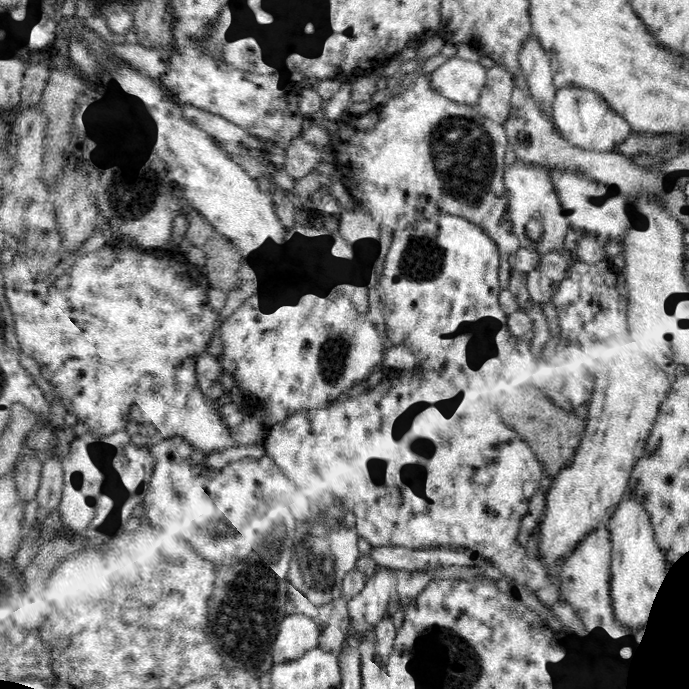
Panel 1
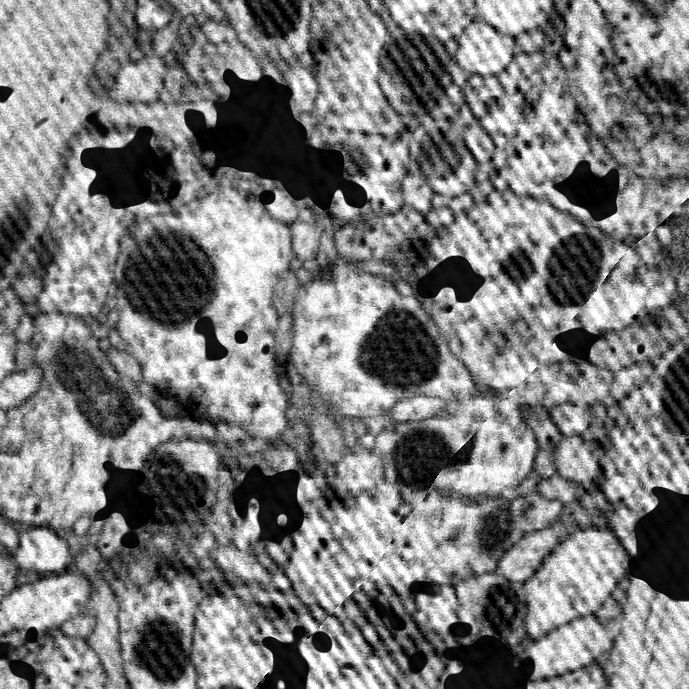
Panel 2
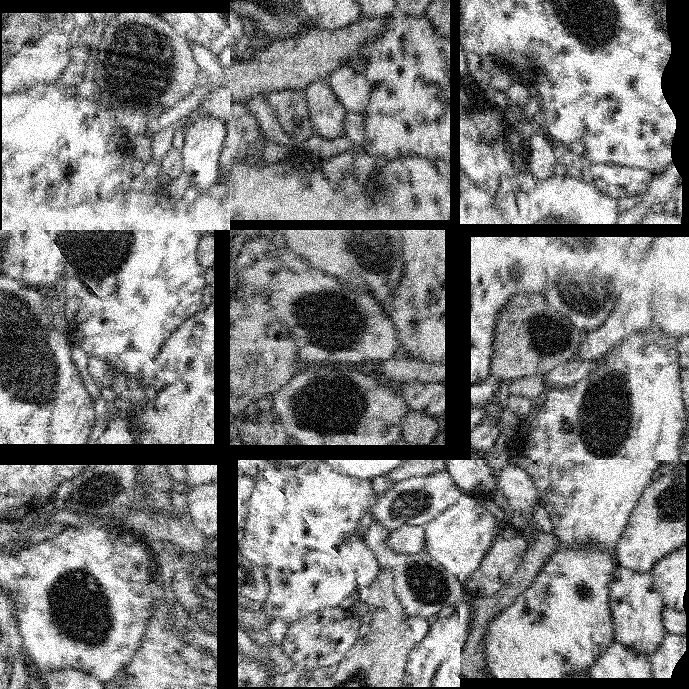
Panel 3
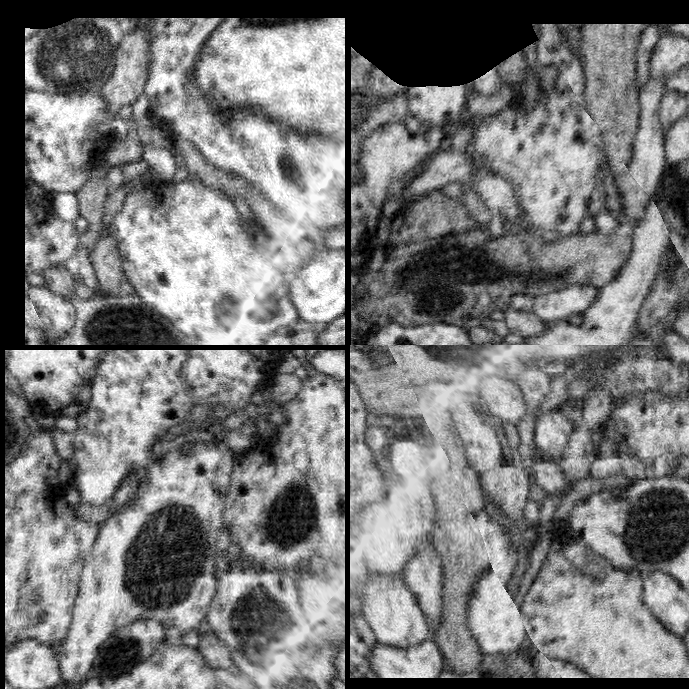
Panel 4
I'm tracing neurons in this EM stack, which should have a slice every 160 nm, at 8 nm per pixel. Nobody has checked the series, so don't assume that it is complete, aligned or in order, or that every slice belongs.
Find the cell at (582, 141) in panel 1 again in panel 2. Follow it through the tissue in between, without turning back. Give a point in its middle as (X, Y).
(587, 638)

